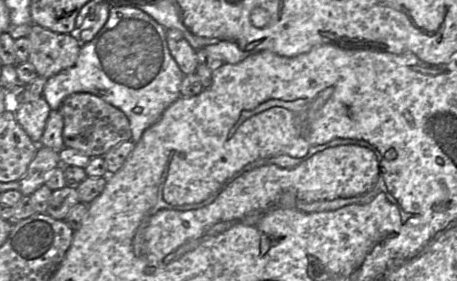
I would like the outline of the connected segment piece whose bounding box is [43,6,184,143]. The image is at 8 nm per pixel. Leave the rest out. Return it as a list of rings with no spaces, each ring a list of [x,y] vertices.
[[[134,6],[111,7],[109,16],[95,37],[81,44],[76,63],[47,79],[43,98],[51,110],[58,110],[63,100],[74,93],[90,93],[121,110],[129,120],[131,141],[137,143],[144,131],[155,124],[163,112],[180,96],[184,73],[168,48],[166,29],[151,16]]]

